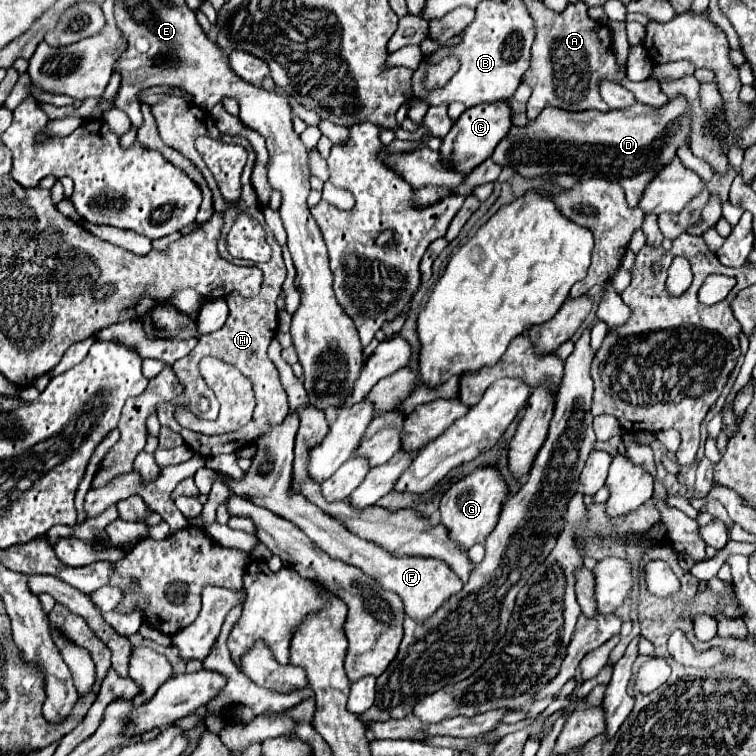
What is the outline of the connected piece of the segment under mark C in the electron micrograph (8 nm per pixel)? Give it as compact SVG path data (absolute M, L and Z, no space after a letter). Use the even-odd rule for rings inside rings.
M493 101L493 103L479 103L475 107L469 107L451 127L447 137L441 145L441 157L449 161L457 171L471 173L479 163L489 159L497 147L497 143L509 133L511 129L511 107L509 101Z

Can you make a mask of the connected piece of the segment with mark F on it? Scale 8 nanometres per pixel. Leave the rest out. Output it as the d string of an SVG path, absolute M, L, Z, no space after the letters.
M287 415L279 427L273 427L269 433L261 435L257 439L257 453L253 457L249 471L245 473L245 479L231 481L229 485L231 491L235 495L249 497L257 505L267 507L269 511L295 523L327 555L359 567L365 575L371 575L377 583L381 583L383 589L397 593L403 601L405 613L413 621L417 623L427 621L451 595L455 595L463 587L461 579L447 567L447 563L437 559L393 557L383 547L349 533L339 521L331 519L331 515L327 515L317 505L313 505L303 495L299 495L293 489L293 441L295 441L297 427L299 427L299 417Z

